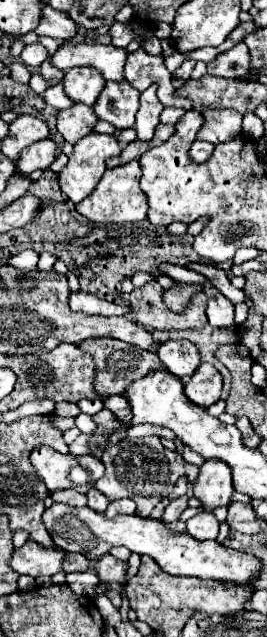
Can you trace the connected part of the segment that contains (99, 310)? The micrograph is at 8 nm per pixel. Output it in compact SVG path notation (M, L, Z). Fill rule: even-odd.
M84 291L80 293L70 293L70 309L86 315L104 315L104 317L118 317L126 315L134 319L134 311L128 305L116 305L110 301L101 300L94 295L88 295Z

